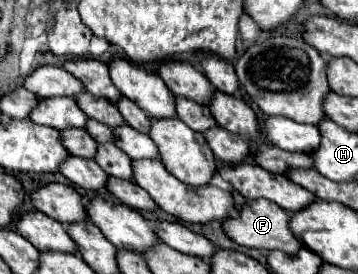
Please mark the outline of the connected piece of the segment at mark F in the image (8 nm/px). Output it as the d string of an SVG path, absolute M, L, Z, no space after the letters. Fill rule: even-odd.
M248 200L242 208L240 214L236 218L224 218L222 220L222 228L224 234L228 238L234 238L236 244L246 246L246 248L258 248L258 250L282 250L286 254L296 254L300 250L300 242L296 240L296 236L288 230L288 214L274 202L270 200Z

